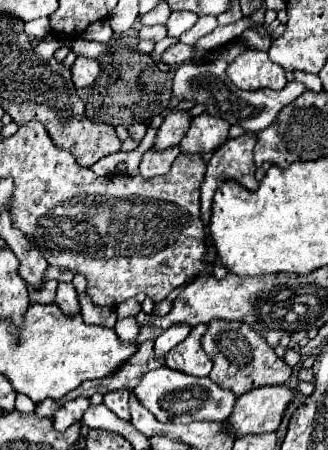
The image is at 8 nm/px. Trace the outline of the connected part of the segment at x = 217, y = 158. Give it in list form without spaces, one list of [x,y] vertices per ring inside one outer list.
[[[245,133],[241,137],[229,139],[225,145],[213,153],[211,161],[207,163],[207,173],[201,183],[201,219],[207,225],[211,215],[211,201],[217,185],[227,179],[235,179],[249,191],[259,187],[255,179],[255,161],[253,161],[253,147],[255,147],[255,133]]]

